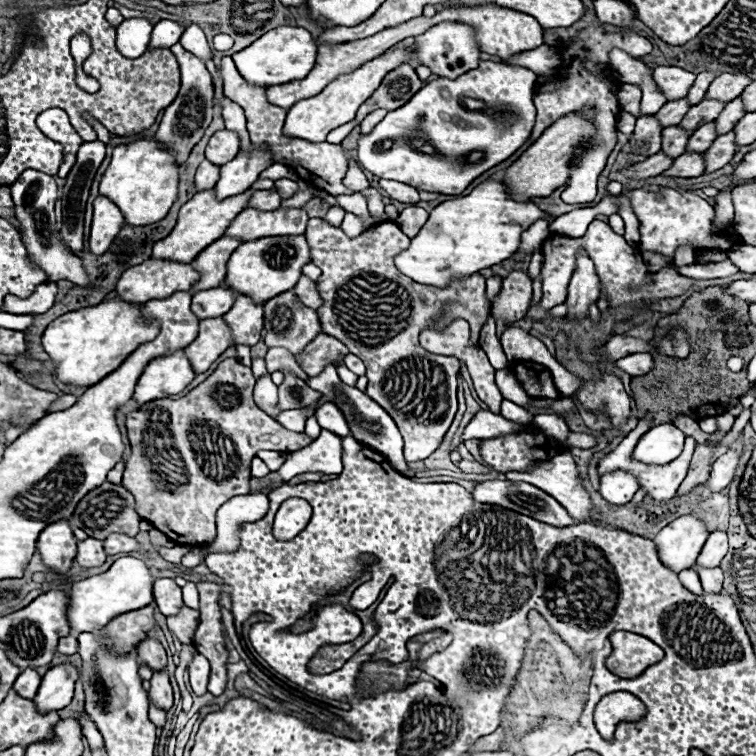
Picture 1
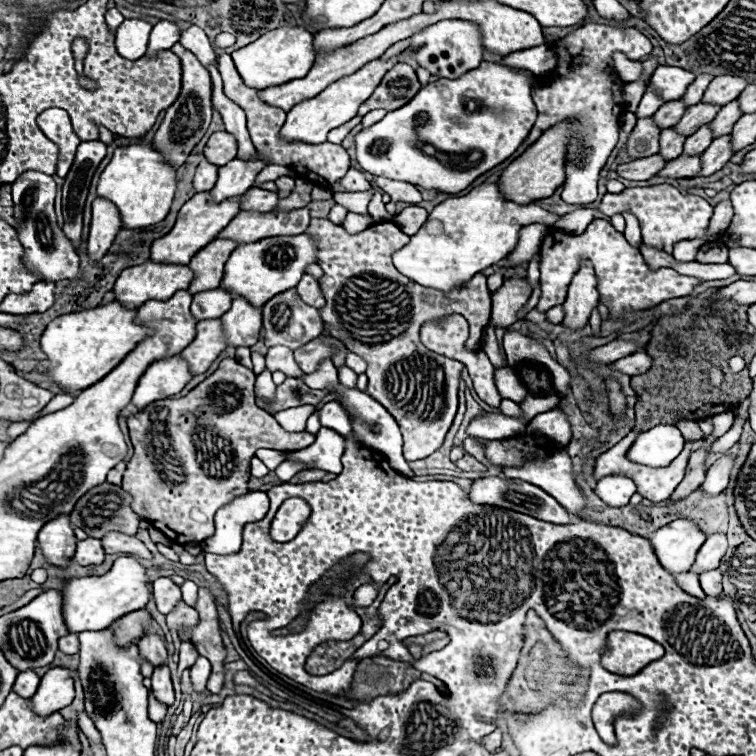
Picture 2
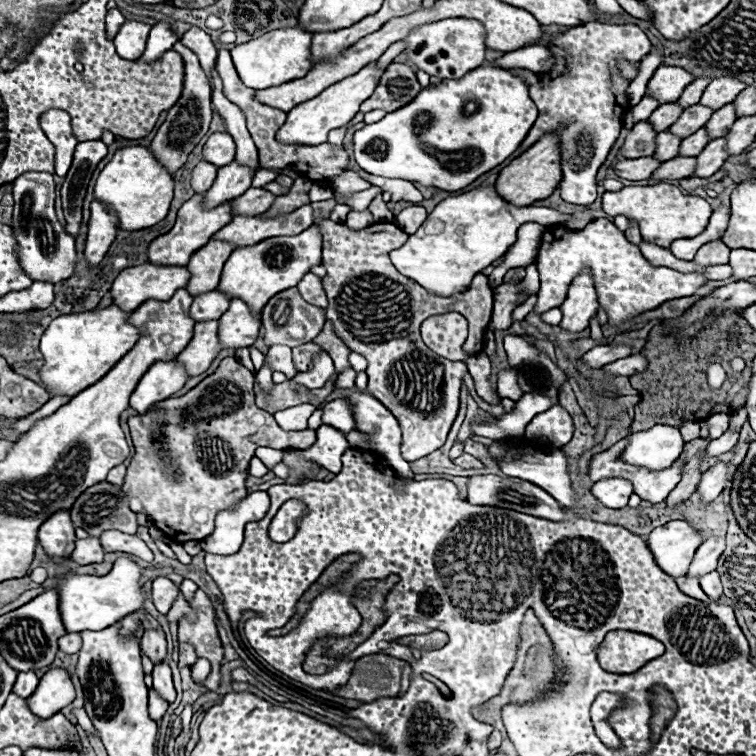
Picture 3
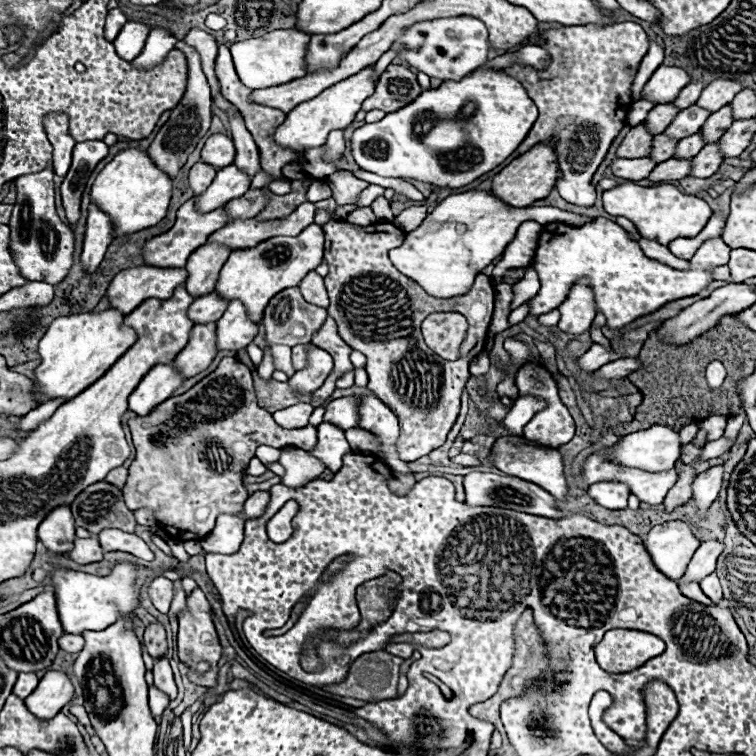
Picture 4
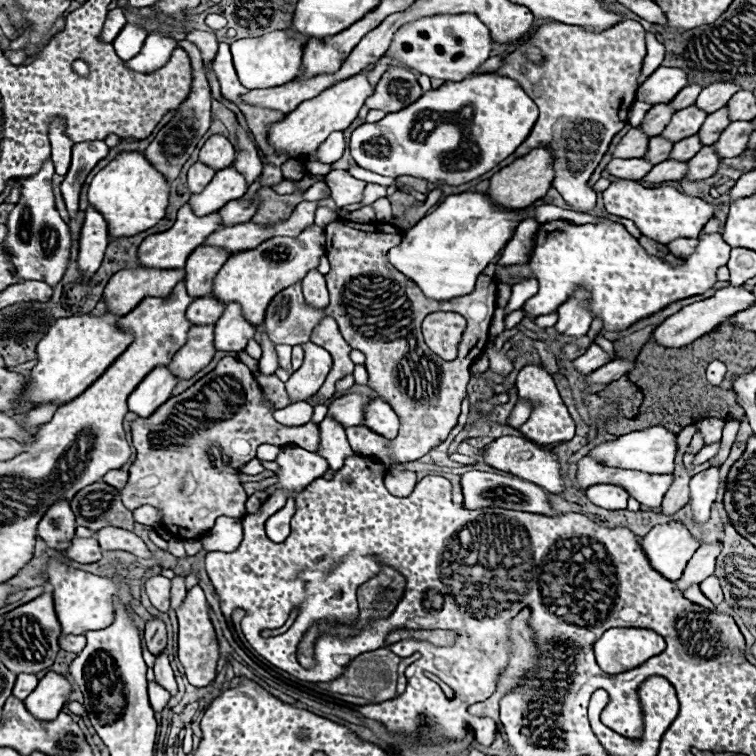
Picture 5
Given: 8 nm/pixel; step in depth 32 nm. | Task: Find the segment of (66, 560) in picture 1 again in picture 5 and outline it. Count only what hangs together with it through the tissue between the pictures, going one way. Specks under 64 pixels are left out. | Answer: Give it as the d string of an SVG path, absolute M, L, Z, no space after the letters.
M58 500L48 506L46 514L38 522L38 536L54 550L64 552L74 538L74 514L68 500Z

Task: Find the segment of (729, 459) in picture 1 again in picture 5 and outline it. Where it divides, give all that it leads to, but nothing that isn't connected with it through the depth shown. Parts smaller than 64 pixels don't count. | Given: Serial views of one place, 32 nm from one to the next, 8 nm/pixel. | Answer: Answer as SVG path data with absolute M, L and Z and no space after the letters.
M708 468L690 480L690 506L692 506L692 520L696 526L708 522L712 502L716 500L718 492L718 468Z

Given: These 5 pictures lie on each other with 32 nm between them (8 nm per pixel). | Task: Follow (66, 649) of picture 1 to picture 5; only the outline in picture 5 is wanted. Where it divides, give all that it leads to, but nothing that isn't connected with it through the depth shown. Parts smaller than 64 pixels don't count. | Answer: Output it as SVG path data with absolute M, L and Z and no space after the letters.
M64 636L64 638L60 638L60 648L66 650L66 652L76 652L78 654L78 652L82 652L84 644L86 644L84 636Z

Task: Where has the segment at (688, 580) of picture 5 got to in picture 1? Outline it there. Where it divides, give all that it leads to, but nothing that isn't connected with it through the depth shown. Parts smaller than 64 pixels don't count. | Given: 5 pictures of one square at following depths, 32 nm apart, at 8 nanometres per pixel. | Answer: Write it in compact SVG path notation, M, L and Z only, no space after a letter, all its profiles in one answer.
M712 532L706 540L706 544L702 546L700 554L698 554L698 560L696 560L696 566L694 570L698 570L698 566L720 566L722 558L726 556L728 552L728 538L726 538L726 532Z

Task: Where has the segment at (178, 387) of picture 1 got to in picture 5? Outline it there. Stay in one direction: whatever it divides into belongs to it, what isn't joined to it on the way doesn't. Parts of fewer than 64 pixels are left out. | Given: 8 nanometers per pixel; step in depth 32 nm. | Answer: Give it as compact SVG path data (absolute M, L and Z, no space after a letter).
M166 366L154 368L142 380L142 384L128 396L128 410L140 418L148 418L158 406L162 406L162 402L172 396L176 384L178 378L172 376Z

